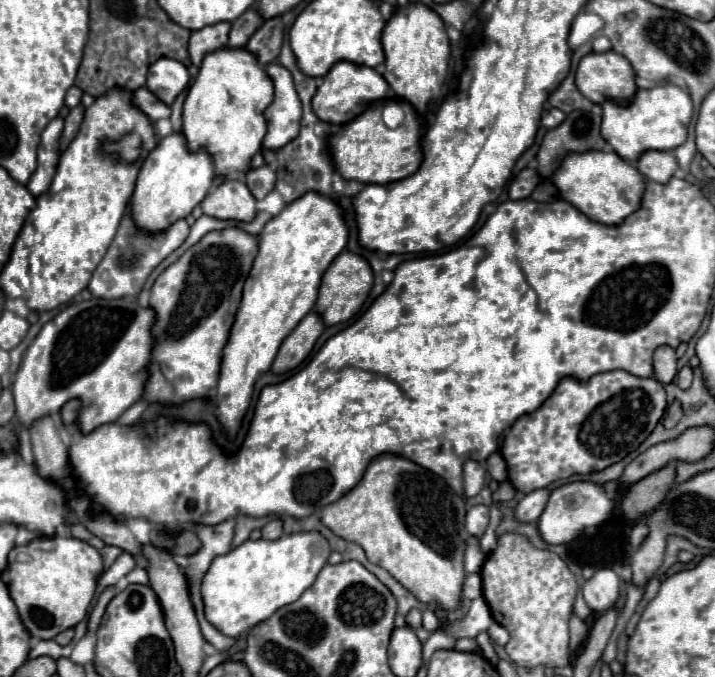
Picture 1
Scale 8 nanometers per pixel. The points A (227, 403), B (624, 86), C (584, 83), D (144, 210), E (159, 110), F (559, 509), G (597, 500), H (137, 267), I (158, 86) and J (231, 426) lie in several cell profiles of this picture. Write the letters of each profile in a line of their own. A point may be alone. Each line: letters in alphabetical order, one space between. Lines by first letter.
A J
B C
D
E
F G
H
I

